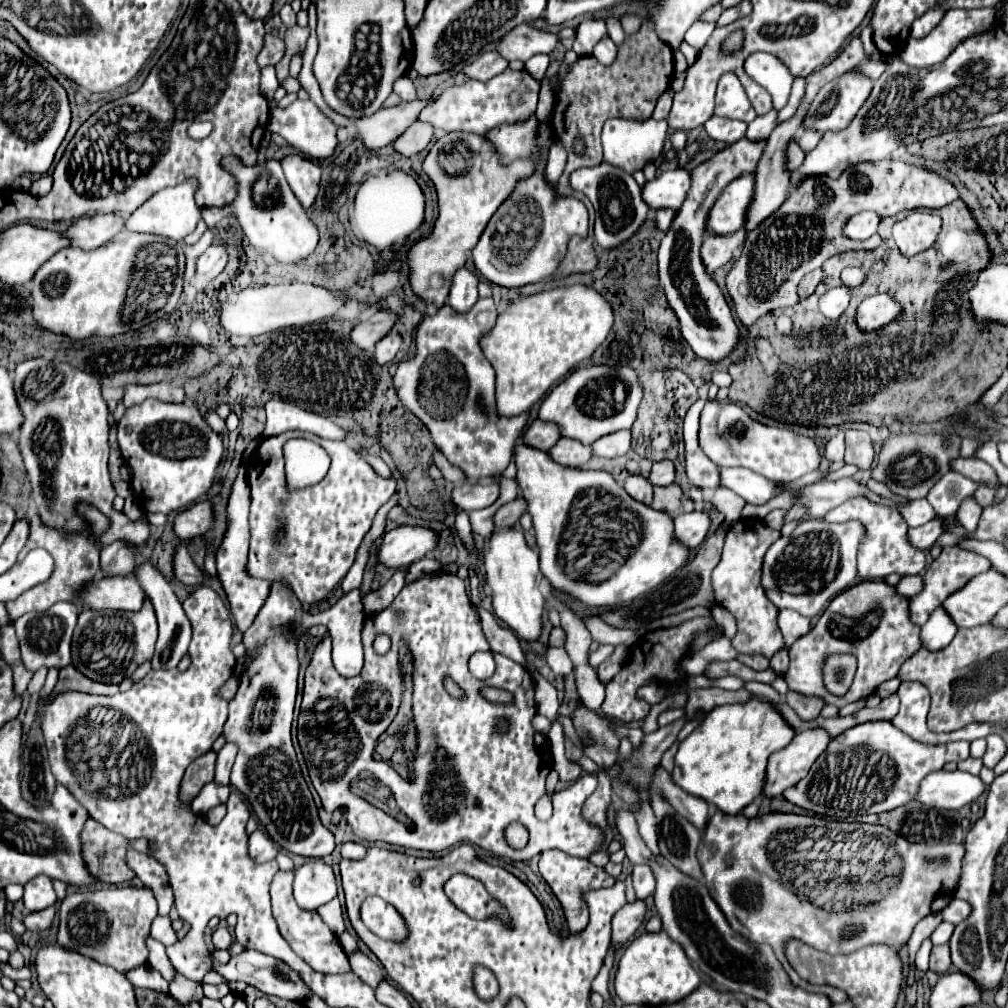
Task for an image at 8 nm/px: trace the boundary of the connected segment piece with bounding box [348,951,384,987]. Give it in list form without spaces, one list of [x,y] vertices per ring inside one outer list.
[[[354,951],[348,955],[350,959],[350,967],[352,967],[352,973],[356,973],[364,983],[368,983],[370,987],[376,987],[376,983],[384,977],[382,975],[382,969],[370,959],[366,957],[362,951]]]

